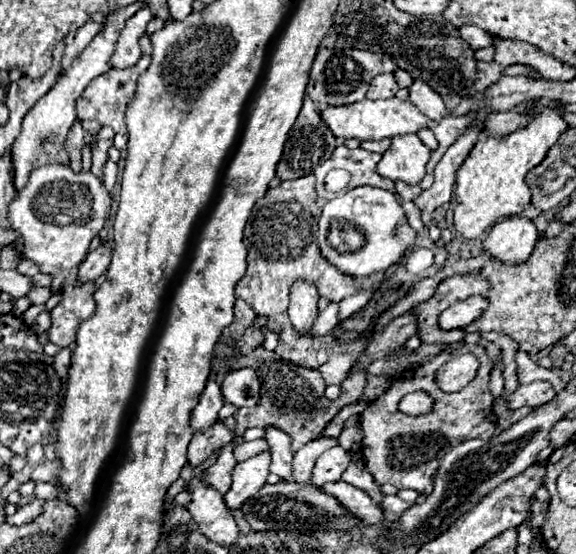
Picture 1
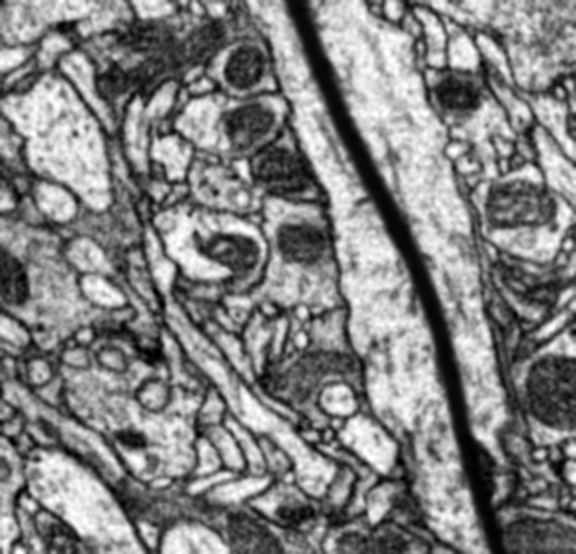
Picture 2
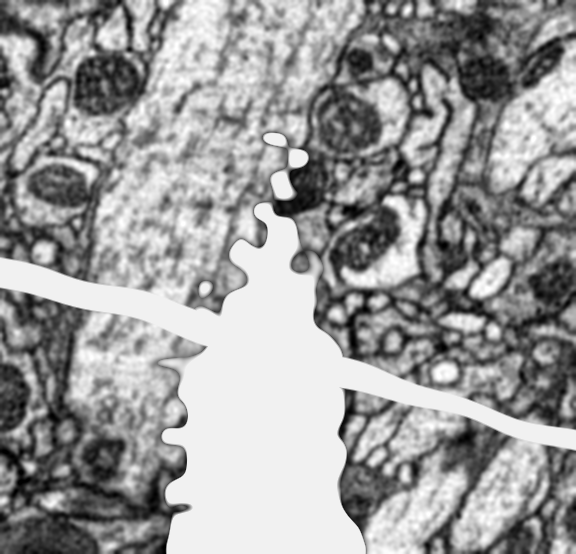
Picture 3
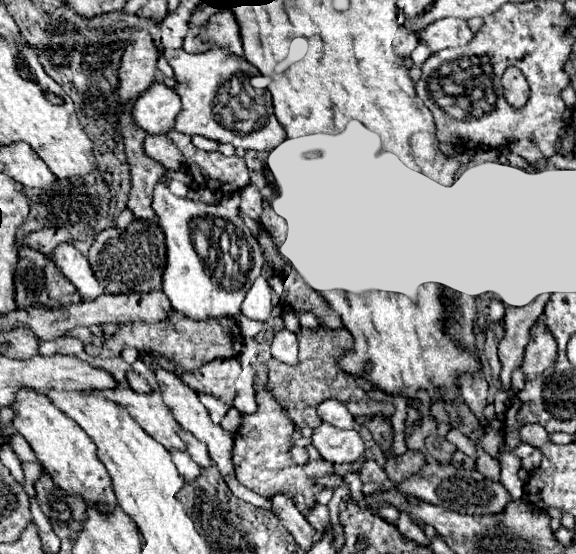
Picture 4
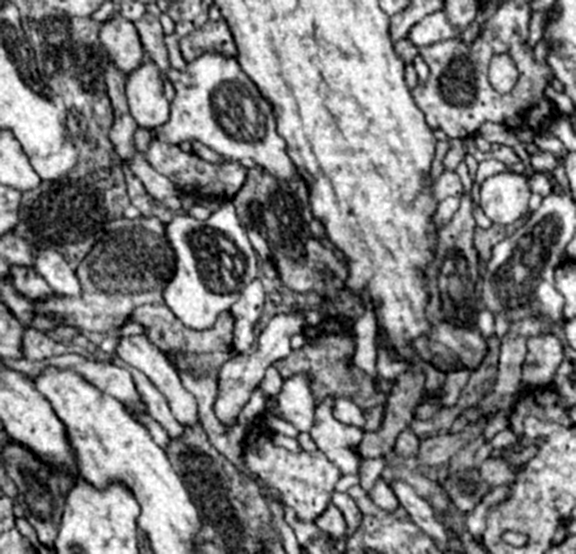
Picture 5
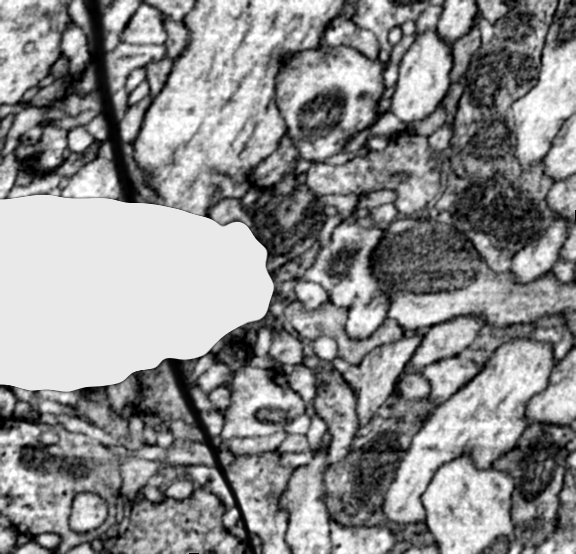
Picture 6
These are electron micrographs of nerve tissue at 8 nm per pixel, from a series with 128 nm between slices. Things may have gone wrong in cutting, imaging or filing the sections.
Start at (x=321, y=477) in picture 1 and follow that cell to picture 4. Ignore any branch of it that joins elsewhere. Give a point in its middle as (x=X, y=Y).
(x=185, y=408)

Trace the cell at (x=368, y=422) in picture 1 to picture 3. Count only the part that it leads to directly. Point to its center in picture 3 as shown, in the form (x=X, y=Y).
(x=428, y=424)

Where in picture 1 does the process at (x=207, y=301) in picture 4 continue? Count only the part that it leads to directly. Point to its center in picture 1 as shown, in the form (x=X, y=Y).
(x=375, y=212)

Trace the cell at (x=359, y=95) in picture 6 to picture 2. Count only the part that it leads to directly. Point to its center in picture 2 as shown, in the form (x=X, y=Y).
(x=239, y=128)

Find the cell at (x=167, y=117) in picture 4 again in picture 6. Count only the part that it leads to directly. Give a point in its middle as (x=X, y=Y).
(x=424, y=76)

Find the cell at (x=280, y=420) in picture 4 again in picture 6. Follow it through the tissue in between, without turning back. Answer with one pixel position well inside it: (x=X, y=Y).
(x=251, y=486)

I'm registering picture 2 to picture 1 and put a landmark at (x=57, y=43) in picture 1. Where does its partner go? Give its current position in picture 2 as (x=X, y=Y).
(x=510, y=60)

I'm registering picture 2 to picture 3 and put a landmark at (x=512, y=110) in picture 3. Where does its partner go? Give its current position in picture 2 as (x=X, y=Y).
(x=82, y=118)

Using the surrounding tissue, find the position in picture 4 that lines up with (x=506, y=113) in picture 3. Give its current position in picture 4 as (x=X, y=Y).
(x=80, y=127)

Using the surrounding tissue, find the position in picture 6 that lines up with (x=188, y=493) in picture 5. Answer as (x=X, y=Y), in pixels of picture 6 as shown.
(x=378, y=495)

